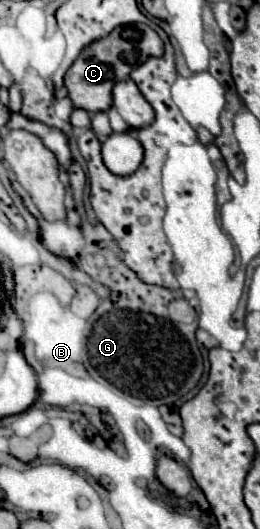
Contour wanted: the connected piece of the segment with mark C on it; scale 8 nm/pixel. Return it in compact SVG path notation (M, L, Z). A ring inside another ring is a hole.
M134 23L134 25L114 27L106 37L86 45L78 55L78 59L72 63L72 67L66 71L64 85L68 89L68 99L72 101L72 107L84 109L88 113L108 111L112 105L112 85L128 79L130 71L142 65L146 59L162 55L164 55L164 43L156 35L156 31L150 29L148 25Z

